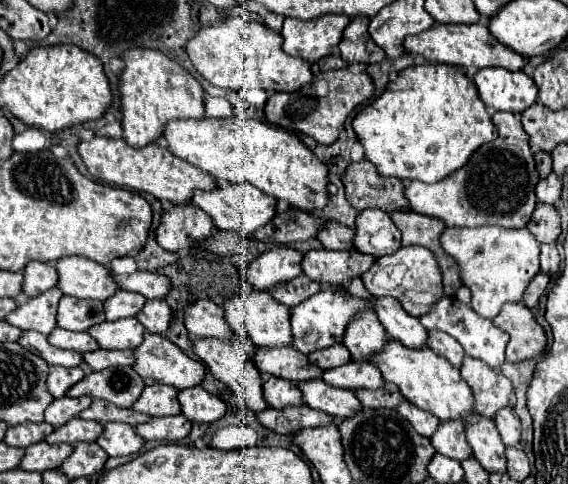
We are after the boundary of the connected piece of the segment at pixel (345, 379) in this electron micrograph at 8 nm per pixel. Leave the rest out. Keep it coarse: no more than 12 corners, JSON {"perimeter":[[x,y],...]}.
{"perimeter":[[368,361],[326,369],[322,379],[342,389],[380,389],[382,375]]}

